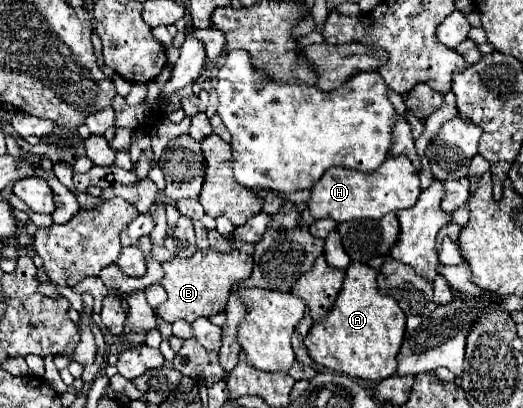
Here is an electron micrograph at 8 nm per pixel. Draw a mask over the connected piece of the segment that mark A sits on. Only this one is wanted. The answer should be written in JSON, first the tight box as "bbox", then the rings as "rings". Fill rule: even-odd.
{"bbox":[304,262,406,382],"rings":[[[352,262],[348,266],[346,280],[330,312],[322,320],[314,322],[308,336],[304,338],[308,356],[316,364],[338,374],[372,382],[390,378],[396,372],[396,352],[400,350],[404,338],[406,314],[390,294],[384,296],[378,292],[376,278],[378,272],[366,264]]]}

